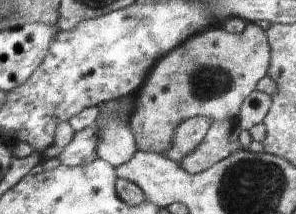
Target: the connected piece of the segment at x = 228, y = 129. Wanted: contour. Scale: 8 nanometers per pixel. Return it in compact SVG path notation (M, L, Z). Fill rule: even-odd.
M248 23L243 33L229 33L223 26L211 27L186 39L151 69L139 89L134 109L127 120L137 149L163 154L172 147L172 137L181 122L192 117L206 117L211 124L211 146L223 146L223 150L227 150L227 157L239 151L241 130L240 124L237 124L237 114L240 114L245 98L256 91L258 82L268 75L270 67L271 46L268 44L267 33L253 23Z

